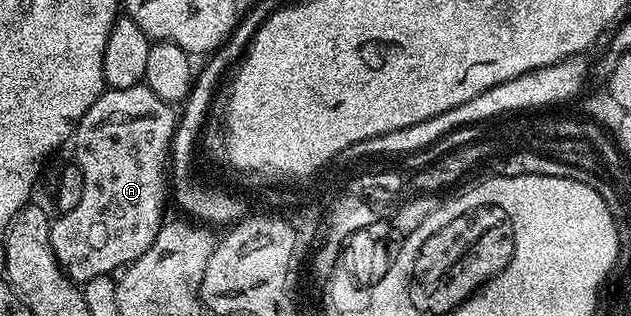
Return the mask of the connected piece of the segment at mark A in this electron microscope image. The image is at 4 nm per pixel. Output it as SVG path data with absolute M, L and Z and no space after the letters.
M141 84L121 90L105 89L76 125L74 165L82 172L82 200L78 200L78 208L70 208L70 212L60 214L58 220L52 222L52 247L60 266L73 282L85 284L94 277L111 275L135 262L154 244L166 218L166 167L170 162L177 117L173 103L164 102L154 96L150 87Z

